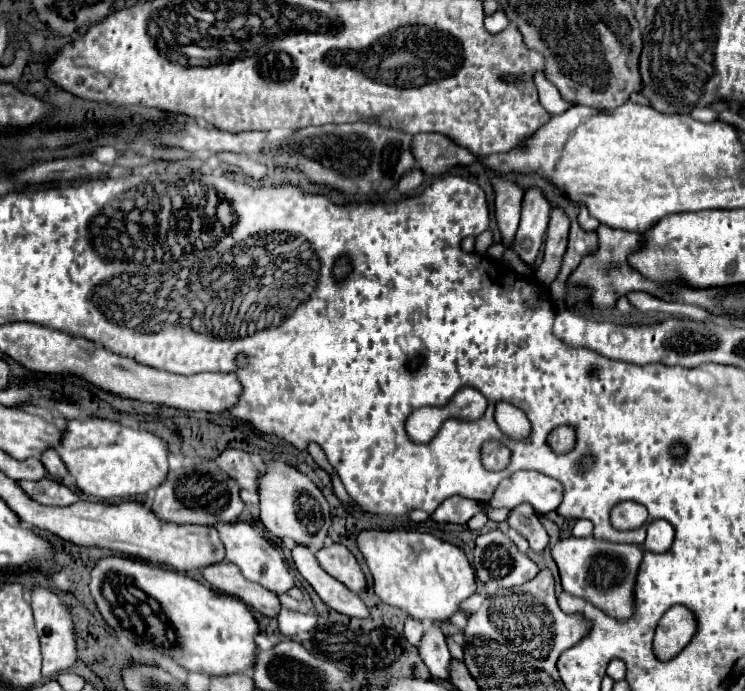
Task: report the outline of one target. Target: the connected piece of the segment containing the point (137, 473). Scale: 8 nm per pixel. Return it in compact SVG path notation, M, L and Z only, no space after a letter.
M68 420L64 440L58 446L58 454L64 460L76 486L92 498L114 500L114 498L134 498L158 488L170 468L168 468L168 444L142 430L134 430L110 420Z

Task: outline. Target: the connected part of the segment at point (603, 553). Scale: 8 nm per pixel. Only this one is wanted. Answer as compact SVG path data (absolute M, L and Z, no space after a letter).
M568 538L552 548L564 592L592 602L614 620L628 620L636 612L634 582L638 576L644 548L638 544L614 544L596 538Z

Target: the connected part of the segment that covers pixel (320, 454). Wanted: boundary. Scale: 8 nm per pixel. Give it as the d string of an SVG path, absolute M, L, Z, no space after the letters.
M310 442L310 444L308 444L308 452L310 452L310 456L314 458L314 462L316 462L320 468L324 468L326 472L334 472L334 468L328 464L328 460L326 460L326 456L324 456L324 450L322 450L316 442Z

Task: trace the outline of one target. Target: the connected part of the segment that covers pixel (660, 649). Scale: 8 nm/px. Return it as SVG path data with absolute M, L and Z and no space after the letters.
M684 606L670 608L658 622L656 636L654 636L654 650L656 656L668 660L676 656L696 634L696 618Z

